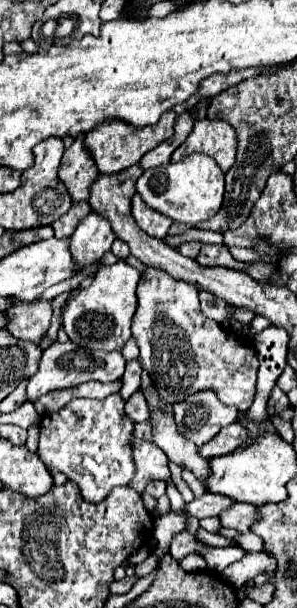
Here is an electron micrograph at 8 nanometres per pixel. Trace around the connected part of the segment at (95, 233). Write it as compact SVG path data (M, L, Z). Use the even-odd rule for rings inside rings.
M92 210L86 218L82 218L72 234L72 252L76 254L80 268L98 262L106 252L110 252L114 238L116 234L110 226L110 220L102 214Z

